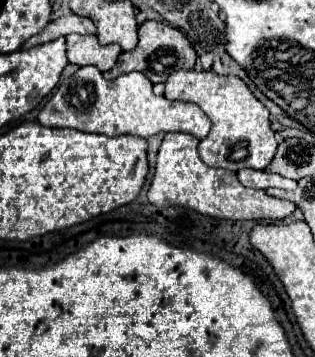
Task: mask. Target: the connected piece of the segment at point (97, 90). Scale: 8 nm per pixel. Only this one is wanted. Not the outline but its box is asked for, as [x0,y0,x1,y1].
[38,67,210,139]

